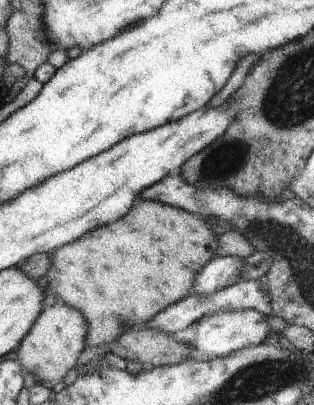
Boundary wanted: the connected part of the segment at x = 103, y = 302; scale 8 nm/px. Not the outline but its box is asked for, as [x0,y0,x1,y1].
[45,198,217,347]

